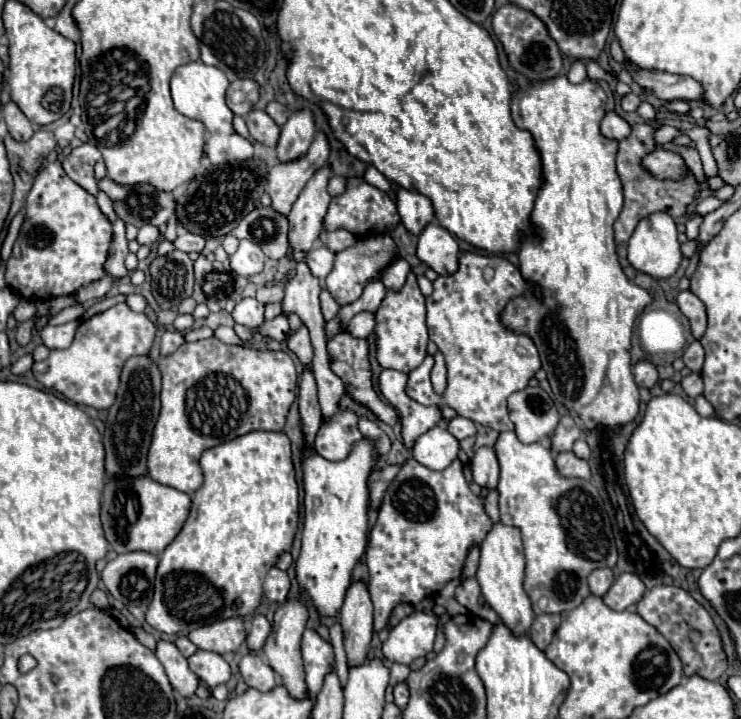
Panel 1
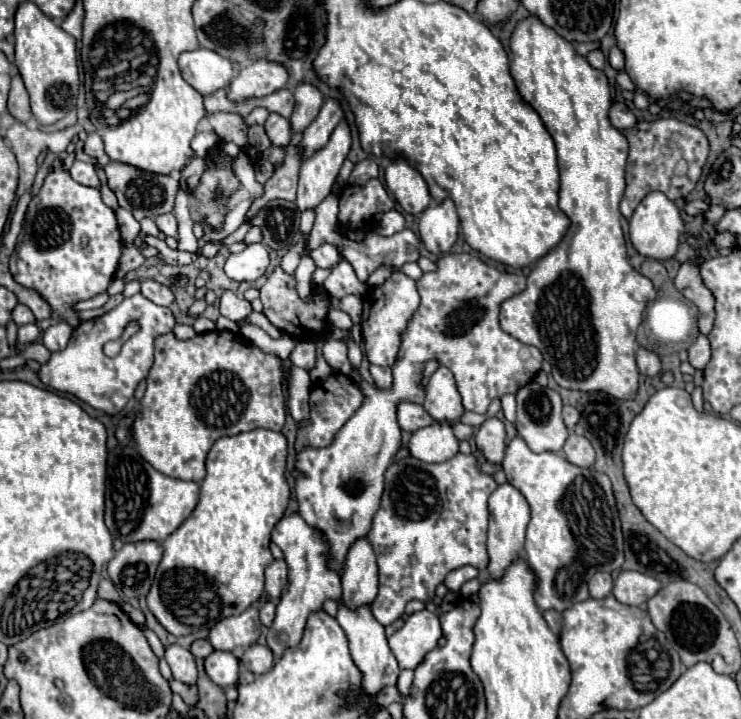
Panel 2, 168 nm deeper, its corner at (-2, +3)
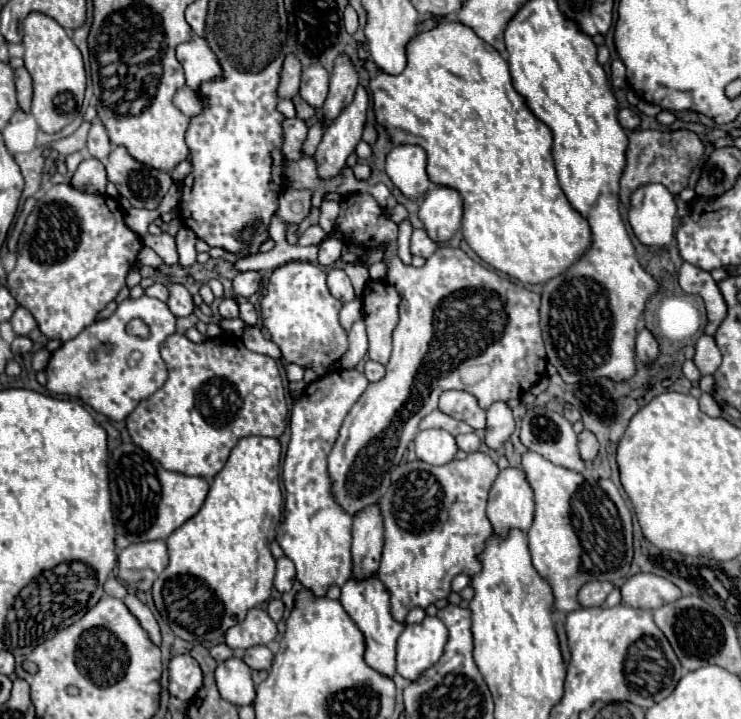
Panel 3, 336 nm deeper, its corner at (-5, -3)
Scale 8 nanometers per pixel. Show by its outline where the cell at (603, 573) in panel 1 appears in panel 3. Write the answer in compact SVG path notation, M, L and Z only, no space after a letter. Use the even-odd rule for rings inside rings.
M589 581L579 589L577 601L581 607L595 607L595 605L603 605L607 595L611 593L613 585L609 581Z

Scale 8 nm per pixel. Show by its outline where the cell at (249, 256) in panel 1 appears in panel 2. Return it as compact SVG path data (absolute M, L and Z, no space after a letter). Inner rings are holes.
M248 243L244 251L228 257L224 269L234 281L256 281L268 269L268 249L262 243Z

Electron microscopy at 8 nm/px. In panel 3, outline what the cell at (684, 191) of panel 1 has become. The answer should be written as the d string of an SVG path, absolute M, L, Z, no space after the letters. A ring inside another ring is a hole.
M631 131L629 147L625 151L625 169L621 175L621 191L619 197L625 205L629 205L631 193L645 183L663 183L673 195L681 193L687 187L687 179L691 169L699 163L703 155L703 143L691 131Z

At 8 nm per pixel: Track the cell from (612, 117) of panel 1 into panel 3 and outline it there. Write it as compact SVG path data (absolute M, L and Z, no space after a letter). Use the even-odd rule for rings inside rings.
M621 109L621 111L619 111L619 123L621 123L621 127L623 127L623 129L633 131L633 129L637 129L637 127L639 127L641 117L639 117L633 109Z

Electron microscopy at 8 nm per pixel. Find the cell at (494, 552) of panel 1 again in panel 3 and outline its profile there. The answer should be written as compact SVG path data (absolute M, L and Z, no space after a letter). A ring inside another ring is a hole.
M505 467L491 485L487 501L487 519L497 535L509 527L527 531L533 523L533 489L521 467Z

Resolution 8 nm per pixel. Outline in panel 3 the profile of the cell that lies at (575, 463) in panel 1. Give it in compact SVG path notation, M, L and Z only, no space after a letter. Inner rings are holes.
M583 429L579 433L579 451L581 451L581 457L585 461L593 461L595 455L597 455L597 451L599 451L597 437L591 431L587 431L587 429Z

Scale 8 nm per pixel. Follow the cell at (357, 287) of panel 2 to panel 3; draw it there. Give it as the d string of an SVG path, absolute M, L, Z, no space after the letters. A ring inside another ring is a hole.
M331 267L327 271L327 287L331 291L331 295L339 301L353 301L355 299L355 293L353 293L353 287L351 287L351 281L347 277L347 273L343 269L337 269L337 267Z

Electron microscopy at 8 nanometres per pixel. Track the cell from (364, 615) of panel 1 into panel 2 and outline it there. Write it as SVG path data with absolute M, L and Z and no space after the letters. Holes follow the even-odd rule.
M366 539L356 541L346 557L342 571L342 601L356 611L362 605L372 605L378 593L378 567L374 551Z

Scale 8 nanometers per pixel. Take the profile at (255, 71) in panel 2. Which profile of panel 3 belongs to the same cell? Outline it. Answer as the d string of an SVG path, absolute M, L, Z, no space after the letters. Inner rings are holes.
M291 53L285 59L283 73L281 73L281 87L279 97L281 99L293 99L299 93L299 79L301 79L301 61Z

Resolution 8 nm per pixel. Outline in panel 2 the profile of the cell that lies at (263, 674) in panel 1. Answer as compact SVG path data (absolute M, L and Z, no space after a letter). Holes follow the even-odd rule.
M250 645L244 655L242 655L242 663L246 665L248 671L252 671L254 675L264 675L274 667L274 655L270 653L268 647L264 645Z

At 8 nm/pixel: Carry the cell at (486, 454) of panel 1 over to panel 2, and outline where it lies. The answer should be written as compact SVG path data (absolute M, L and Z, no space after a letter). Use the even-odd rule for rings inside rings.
M492 417L480 425L480 429L476 433L476 447L486 457L488 463L498 465L504 459L504 449L506 449L504 439L506 439L504 423Z

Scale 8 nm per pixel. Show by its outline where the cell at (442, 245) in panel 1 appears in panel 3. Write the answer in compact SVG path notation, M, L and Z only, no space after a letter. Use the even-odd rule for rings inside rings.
M445 185L429 189L419 205L419 219L429 231L429 237L437 239L437 243L443 243L455 235L461 227L461 215L463 199L459 191Z

